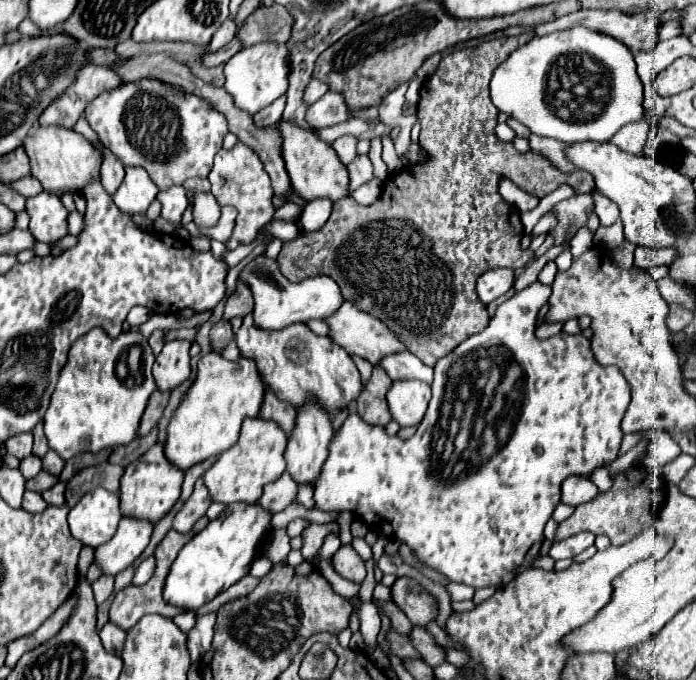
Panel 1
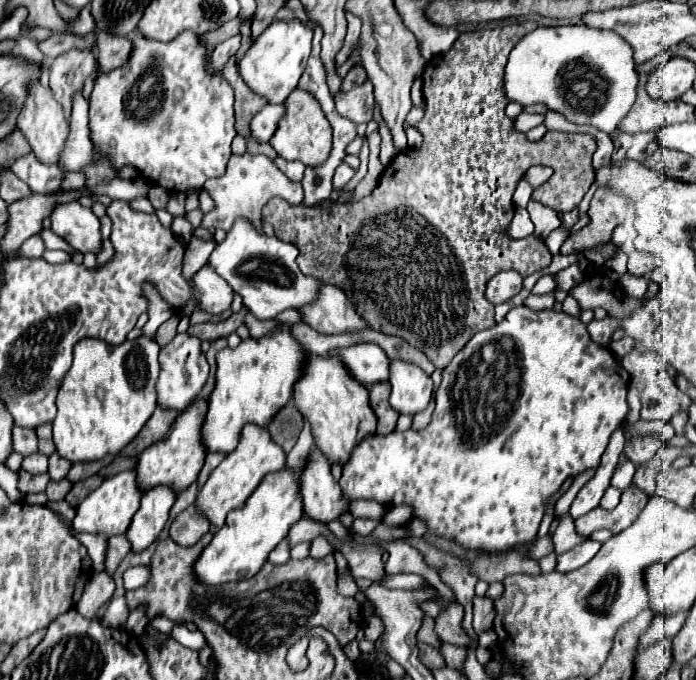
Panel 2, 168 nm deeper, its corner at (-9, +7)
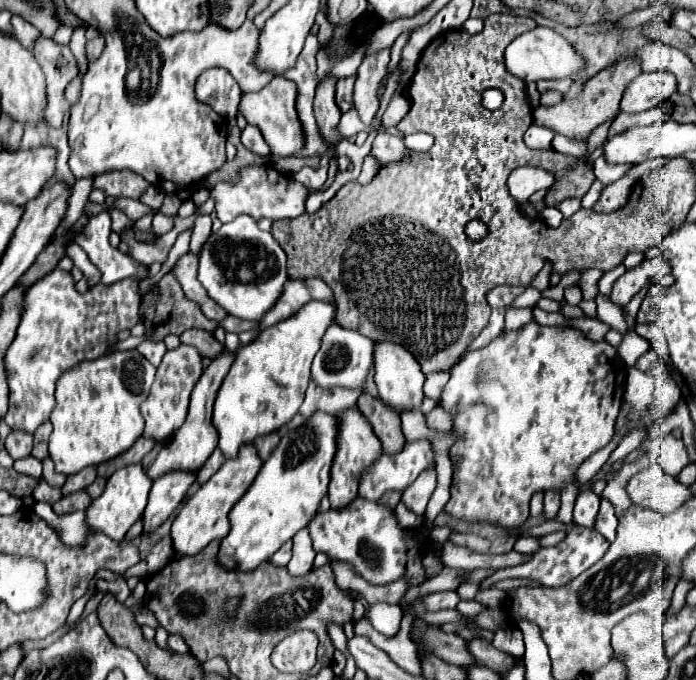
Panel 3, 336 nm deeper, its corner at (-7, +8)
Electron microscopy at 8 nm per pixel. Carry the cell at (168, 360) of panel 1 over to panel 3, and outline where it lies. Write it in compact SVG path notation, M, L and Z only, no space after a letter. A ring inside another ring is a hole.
M179 345L177 349L171 349L165 353L161 365L157 367L157 377L151 387L149 397L141 405L141 413L145 417L145 431L143 435L153 437L157 441L163 441L175 433L187 417L187 407L189 407L189 395L199 381L203 373L201 365L201 355L197 349L191 349L191 345Z

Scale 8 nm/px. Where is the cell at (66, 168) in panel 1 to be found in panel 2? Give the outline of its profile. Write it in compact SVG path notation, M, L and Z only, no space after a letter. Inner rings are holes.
M31 80L27 86L27 98L25 98L21 114L17 118L17 128L25 134L31 150L43 164L57 164L57 158L61 156L61 148L65 146L69 124L63 116L61 104L53 98L53 92L45 86L41 86L39 80Z

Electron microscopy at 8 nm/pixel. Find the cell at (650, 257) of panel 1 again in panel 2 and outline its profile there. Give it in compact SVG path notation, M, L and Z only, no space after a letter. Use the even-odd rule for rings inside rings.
M637 250L629 254L627 272L629 272L631 276L649 276L653 268L655 268L655 264L653 264L653 256L643 254L643 252L637 252Z

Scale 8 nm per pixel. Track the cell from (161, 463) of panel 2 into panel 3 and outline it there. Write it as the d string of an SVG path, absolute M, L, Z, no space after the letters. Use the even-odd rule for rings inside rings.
M223 351L203 371L199 385L195 385L195 393L191 393L191 405L189 405L187 421L167 441L157 443L151 449L151 453L147 453L147 457L143 457L141 465L147 473L147 477L157 479L157 477L171 473L171 471L193 471L195 473L197 467L201 467L209 459L209 455L217 447L217 429L213 427L213 421L211 421L213 401L215 401L215 395L217 395L217 389L219 389L223 377L227 375L227 371L231 367L231 361L233 361L233 353Z

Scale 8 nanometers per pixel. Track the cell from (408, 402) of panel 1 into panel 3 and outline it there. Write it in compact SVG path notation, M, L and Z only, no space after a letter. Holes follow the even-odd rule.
M377 343L375 347L375 385L385 405L393 409L419 409L423 401L423 373L415 357L395 343Z

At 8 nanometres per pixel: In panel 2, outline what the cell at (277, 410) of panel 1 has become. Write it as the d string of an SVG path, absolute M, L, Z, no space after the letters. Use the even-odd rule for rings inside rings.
M285 406L285 410L281 410L281 414L277 414L277 418L273 418L267 426L273 442L277 442L285 452L289 452L297 442L301 428L303 420L295 406Z

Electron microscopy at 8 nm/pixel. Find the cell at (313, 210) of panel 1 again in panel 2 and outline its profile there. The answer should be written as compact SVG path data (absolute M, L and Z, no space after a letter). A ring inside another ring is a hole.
M345 162L335 170L335 178L333 178L333 184L335 184L335 188L343 188L351 178L353 178L353 174L355 174L355 170L353 168L349 168Z

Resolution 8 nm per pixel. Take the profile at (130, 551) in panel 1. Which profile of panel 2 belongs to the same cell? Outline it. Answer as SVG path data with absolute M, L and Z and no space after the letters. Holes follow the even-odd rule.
M155 486L143 494L141 508L137 510L127 530L133 552L141 552L157 540L169 518L169 510L175 504L175 498L177 494L169 486Z

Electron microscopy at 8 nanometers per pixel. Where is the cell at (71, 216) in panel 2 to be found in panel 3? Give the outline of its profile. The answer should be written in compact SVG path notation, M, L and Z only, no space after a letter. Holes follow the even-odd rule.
M99 213L87 219L87 225L75 231L73 241L85 249L91 263L101 271L101 283L115 283L125 277L137 277L139 281L147 277L147 267L111 247L111 217L109 213Z

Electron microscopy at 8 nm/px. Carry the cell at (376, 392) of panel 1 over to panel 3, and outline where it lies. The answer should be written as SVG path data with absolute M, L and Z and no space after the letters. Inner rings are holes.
M361 393L359 411L367 417L367 421L373 425L375 435L379 437L385 453L397 453L403 449L405 437L401 433L401 421L399 413L391 407L387 407L381 399L371 397L369 393Z

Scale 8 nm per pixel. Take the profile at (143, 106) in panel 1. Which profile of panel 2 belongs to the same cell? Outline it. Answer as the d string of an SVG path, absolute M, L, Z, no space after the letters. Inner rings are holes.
M135 30L131 34L131 44L133 44L133 50L131 50L131 56L129 60L111 70L111 72L105 72L105 74L99 74L95 78L95 86L91 90L91 96L89 96L89 130L91 130L91 142L95 146L95 152L103 158L107 158L113 166L113 170L121 170L125 166L131 166L135 168L145 180L149 180L151 184L155 186L161 186L169 192L185 192L189 188L203 188L203 184L209 180L209 178L219 178L225 174L225 166L231 158L231 140L235 138L235 116L233 116L233 88L229 82L221 80L221 78L211 78L207 72L205 72L205 56L207 56L207 48L205 44L201 42L201 36L191 30L185 30L181 32L177 38L173 38L171 42L157 42L157 40L149 40L145 38L143 34L139 34L139 30Z

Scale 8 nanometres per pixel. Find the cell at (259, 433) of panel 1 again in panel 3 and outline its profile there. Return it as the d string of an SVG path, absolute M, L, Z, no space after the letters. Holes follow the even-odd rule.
M245 443L241 445L237 457L227 459L221 469L205 483L199 487L199 491L189 497L179 515L173 521L171 527L171 537L173 537L173 545L175 551L181 555L195 555L199 553L209 541L213 539L223 539L229 533L229 511L231 507L245 495L245 491L249 489L249 485L253 483L253 479L257 477L259 469L263 467L263 459L255 453L255 445L253 443Z

